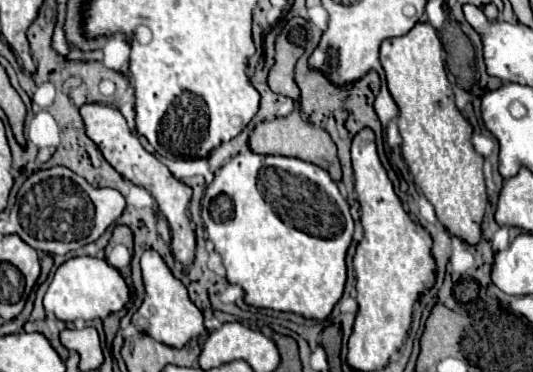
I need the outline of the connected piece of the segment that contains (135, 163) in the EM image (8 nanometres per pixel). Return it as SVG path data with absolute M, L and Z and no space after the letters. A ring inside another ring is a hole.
M88 103L80 109L80 115L84 119L86 125L86 133L88 137L98 145L98 149L102 151L102 155L106 157L106 161L128 181L132 181L138 187L144 187L152 193L158 209L162 211L162 215L166 217L168 225L170 225L170 249L174 253L174 259L182 265L192 265L194 261L194 249L196 249L196 235L194 235L194 227L190 223L188 217L188 203L192 197L192 189L184 183L180 183L178 179L174 179L174 175L168 171L166 165L160 163L152 153L148 153L138 137L134 137L126 125L126 119L122 117L122 113L114 107L102 107L96 103Z

